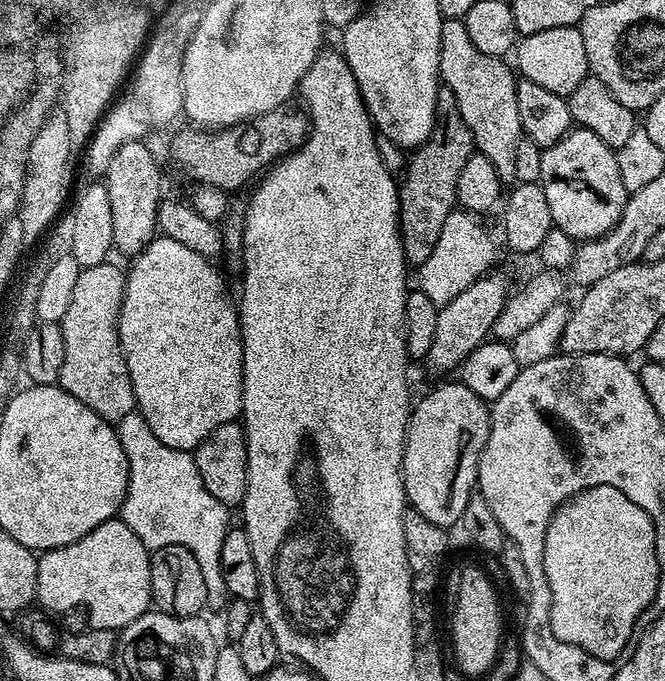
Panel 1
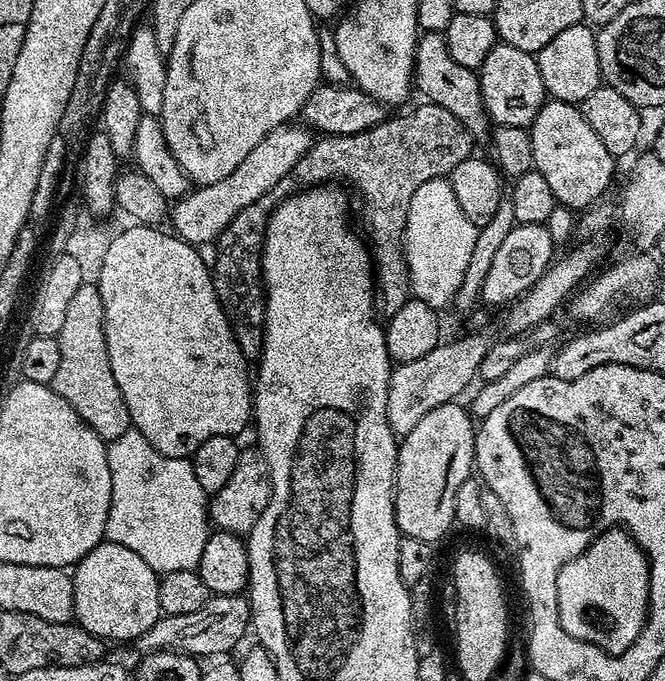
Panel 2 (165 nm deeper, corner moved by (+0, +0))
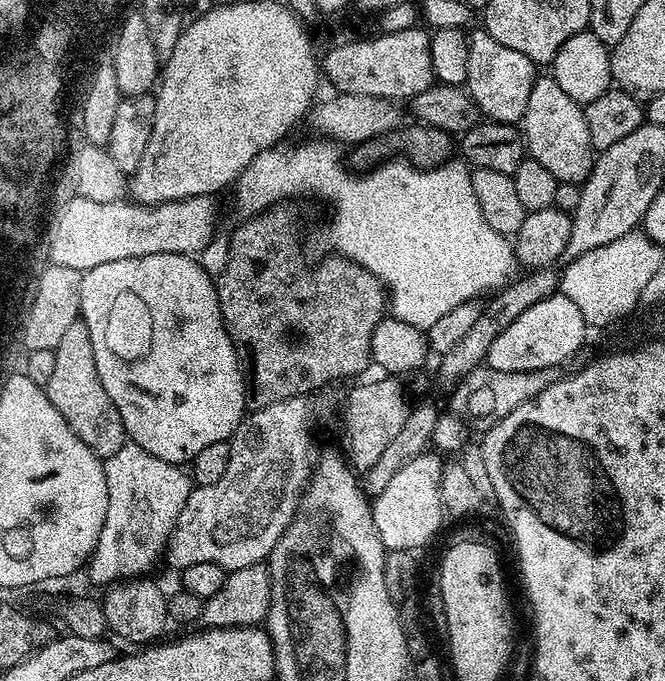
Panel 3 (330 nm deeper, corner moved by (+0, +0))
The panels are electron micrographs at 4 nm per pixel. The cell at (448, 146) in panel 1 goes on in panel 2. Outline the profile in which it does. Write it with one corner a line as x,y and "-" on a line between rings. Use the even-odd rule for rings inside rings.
420,102
413,112
408,112
405,116
389,115
378,126
365,132
349,136
321,135
312,143
310,150
306,150
306,154
302,154
302,158
294,162
294,170
290,170
290,174
282,174
282,178
278,178
278,182
274,182
274,186
270,186
270,190
266,190
266,194
258,198
258,202
250,202
250,206
241,210
215,241
216,261
211,261
210,271
218,302
232,324
232,333
245,360
255,361
264,345
264,282
260,275
260,256
264,252
268,220
287,196
325,182
344,182
344,179
348,179
360,191
364,208
372,215
368,224
376,235
374,272
378,277
378,296
382,301
383,315
389,317
402,310
402,306
406,306
406,302
413,299
410,270
404,253
404,231
410,210
410,198
414,198
414,190
418,190
418,186
426,186
426,182
431,180
451,177
454,166
458,166
458,162
462,162
467,156
473,155
472,144
474,145
474,137
466,130
466,126
462,126
462,122
458,122
458,118
454,118
454,114
450,114
450,110
437,104

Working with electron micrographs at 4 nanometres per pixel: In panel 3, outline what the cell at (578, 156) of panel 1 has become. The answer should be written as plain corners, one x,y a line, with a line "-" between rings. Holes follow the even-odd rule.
537,75
530,90
530,102
526,102
522,135
527,155
542,162
542,166
554,174
557,182
583,185
592,173
594,149
590,142
590,130
586,127
584,109
574,102
574,98
570,98
570,94
566,94
566,90
551,75

